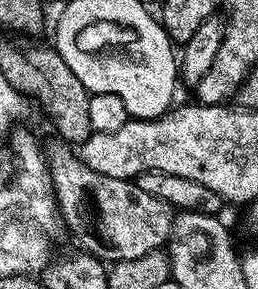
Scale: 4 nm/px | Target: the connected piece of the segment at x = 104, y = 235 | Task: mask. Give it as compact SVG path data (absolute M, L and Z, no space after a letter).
M58 143L59 145L46 146L45 156L47 159L47 169L51 172L51 186L55 192L55 201L59 205L59 216L62 224L71 231L72 235L79 240L78 248L90 253L94 257L98 257L104 263L114 263L124 261L125 259L138 259L141 255L149 255L149 251L154 249L163 249L171 237L171 228L175 222L175 213L169 203L165 203L161 199L157 199L154 195L148 195L145 191L141 191L141 187L135 185L134 180L126 181L125 179L113 179L109 175L100 175L97 171L93 171L93 167L85 167L85 163L81 163L81 159L77 156L76 150L70 144Z

